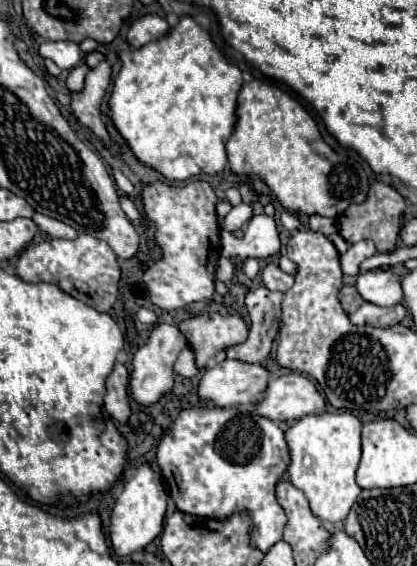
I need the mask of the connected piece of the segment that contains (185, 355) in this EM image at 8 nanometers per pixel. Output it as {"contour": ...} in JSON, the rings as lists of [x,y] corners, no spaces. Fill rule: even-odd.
{"contour":[[[184,348],[172,368],[174,368],[174,374],[176,374],[176,376],[194,378],[194,376],[198,374],[198,368],[196,368],[196,364],[194,364],[194,352],[190,352],[190,348]]]}

